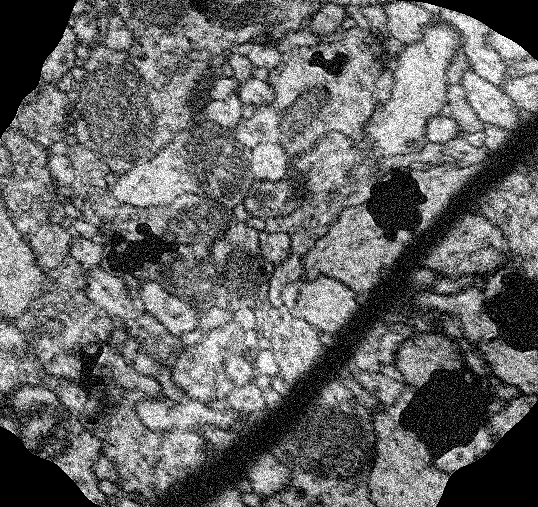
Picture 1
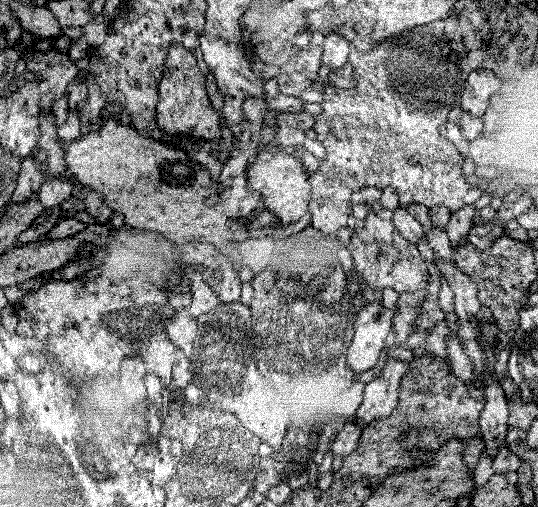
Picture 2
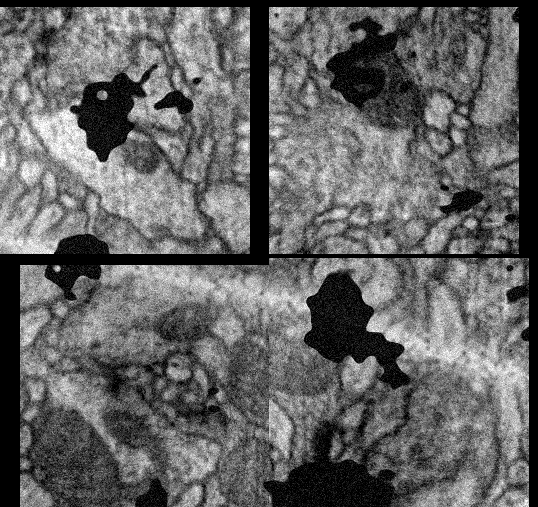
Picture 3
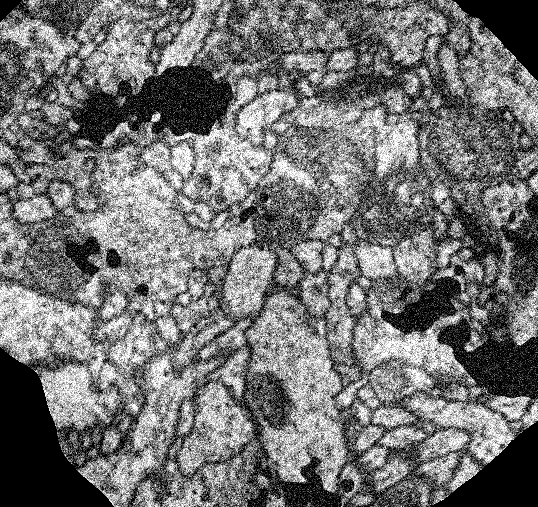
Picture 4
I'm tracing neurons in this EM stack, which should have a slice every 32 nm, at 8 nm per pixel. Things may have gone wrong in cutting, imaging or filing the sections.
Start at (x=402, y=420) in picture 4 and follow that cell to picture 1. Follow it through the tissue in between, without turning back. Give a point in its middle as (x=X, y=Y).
(x=441, y=128)

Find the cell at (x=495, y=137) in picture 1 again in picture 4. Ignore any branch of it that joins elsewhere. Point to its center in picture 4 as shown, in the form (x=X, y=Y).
(x=375, y=458)

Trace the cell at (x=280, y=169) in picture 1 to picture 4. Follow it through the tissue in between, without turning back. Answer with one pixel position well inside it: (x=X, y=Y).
(x=375, y=259)

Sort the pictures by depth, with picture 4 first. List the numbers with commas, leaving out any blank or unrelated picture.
4, 3, 2, 1

